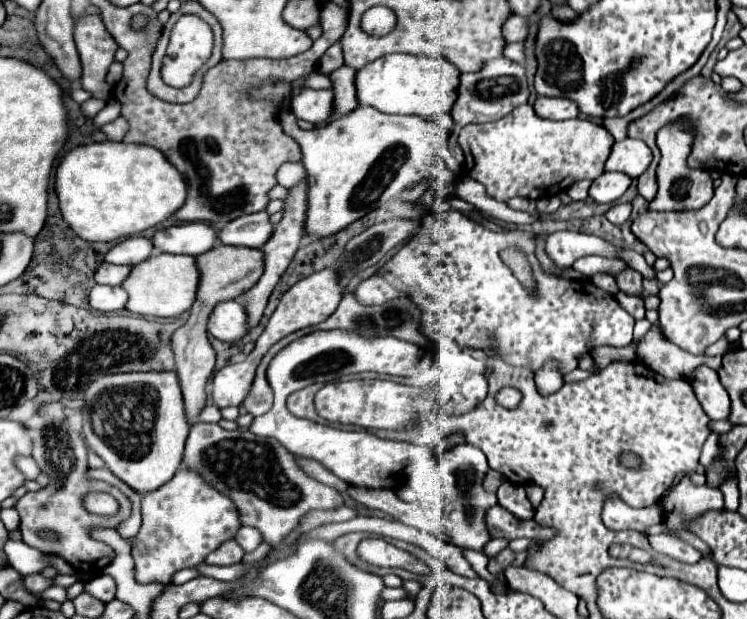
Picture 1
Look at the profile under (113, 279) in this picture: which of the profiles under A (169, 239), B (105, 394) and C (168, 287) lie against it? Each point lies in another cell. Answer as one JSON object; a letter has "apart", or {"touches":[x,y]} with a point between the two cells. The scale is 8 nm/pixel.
{"A":"apart","B":"apart","C":{"touches":[128,275]}}

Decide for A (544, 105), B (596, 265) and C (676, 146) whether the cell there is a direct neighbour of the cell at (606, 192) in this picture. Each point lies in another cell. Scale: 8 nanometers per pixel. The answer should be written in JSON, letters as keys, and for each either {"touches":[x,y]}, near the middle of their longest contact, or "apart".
{"A":"apart","B":"apart","C":"apart"}

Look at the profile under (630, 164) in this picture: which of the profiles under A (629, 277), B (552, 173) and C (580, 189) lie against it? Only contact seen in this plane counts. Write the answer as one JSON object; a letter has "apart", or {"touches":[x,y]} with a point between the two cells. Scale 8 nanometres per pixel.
{"A":"apart","B":{"touches":[608,155]},"C":"apart"}

